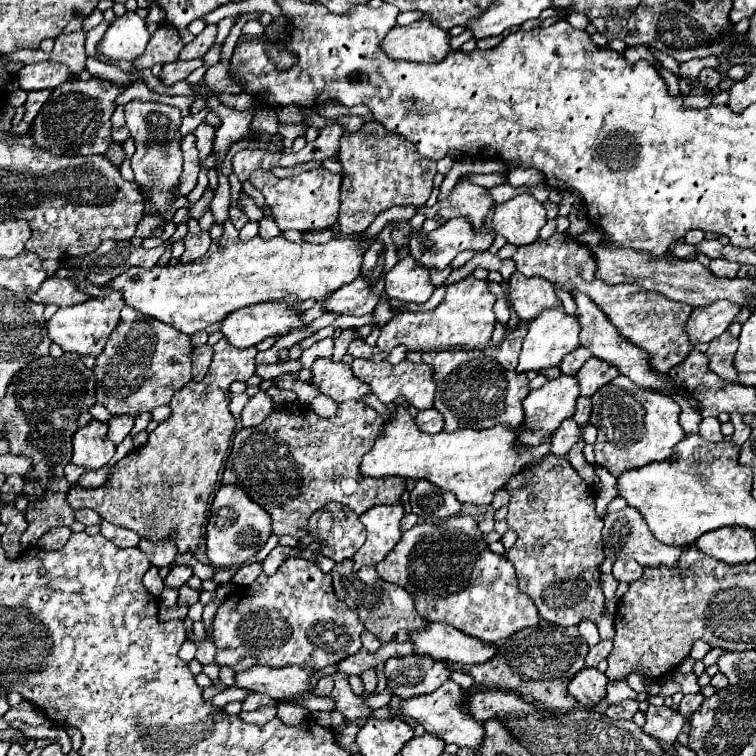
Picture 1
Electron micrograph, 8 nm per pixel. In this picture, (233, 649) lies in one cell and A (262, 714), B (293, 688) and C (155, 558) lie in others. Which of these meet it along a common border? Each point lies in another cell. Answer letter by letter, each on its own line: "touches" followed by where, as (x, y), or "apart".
A: apart
B: touches (277, 667)
C: apart

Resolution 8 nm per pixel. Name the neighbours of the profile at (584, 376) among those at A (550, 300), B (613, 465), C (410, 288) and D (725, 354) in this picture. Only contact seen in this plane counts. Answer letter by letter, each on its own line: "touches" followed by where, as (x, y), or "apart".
A: apart
B: touches (603, 386)
C: apart
D: apart

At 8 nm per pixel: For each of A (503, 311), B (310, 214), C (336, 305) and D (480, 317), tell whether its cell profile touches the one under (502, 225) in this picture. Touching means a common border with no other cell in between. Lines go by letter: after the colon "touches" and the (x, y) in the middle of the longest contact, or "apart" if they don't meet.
A: apart
B: apart
C: apart
D: apart

